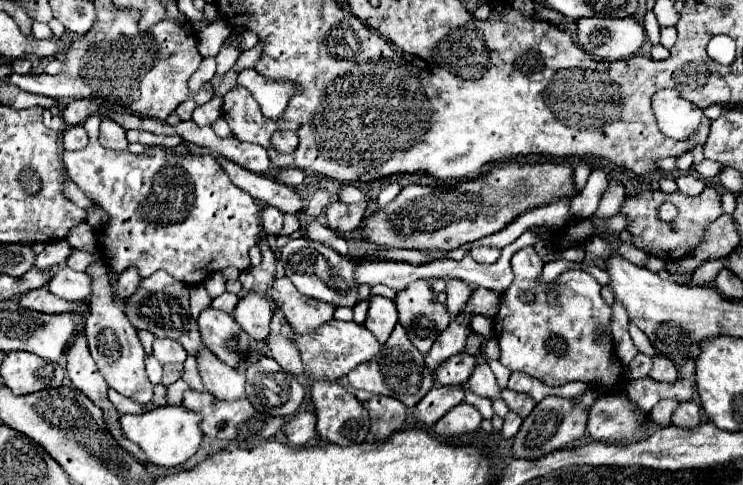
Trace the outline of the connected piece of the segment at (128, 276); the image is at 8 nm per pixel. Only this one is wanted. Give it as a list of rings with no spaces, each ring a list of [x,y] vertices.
[[[126,270],[126,272],[122,272],[120,278],[118,278],[116,294],[122,296],[122,298],[128,298],[128,296],[132,296],[132,292],[136,292],[138,284],[140,284],[138,272],[136,272],[136,270]]]

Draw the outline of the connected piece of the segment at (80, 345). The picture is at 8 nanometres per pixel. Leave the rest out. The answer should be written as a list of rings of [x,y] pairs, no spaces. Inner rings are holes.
[[[78,328],[76,336],[72,338],[72,342],[68,344],[68,350],[66,350],[66,356],[68,356],[68,366],[66,366],[66,372],[68,372],[68,378],[70,382],[82,390],[98,408],[102,408],[104,412],[104,420],[106,420],[106,426],[108,430],[112,432],[114,440],[130,454],[140,454],[140,446],[134,444],[132,440],[124,438],[122,434],[122,428],[120,428],[120,414],[118,410],[110,404],[110,400],[106,398],[106,390],[108,390],[108,384],[106,380],[102,378],[102,374],[98,372],[90,352],[88,352],[88,344],[86,344],[86,336],[84,336],[84,330]]]

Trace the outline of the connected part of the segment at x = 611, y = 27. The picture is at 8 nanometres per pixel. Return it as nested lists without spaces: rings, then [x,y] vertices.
[[[578,18],[576,42],[596,60],[620,60],[636,54],[644,42],[644,28],[634,18]]]

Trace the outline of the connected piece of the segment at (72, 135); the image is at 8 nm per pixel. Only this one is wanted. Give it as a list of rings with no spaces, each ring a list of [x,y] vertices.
[[[68,126],[62,134],[62,142],[64,142],[64,148],[66,150],[80,150],[88,144],[88,136],[86,136],[86,130],[84,126]]]

